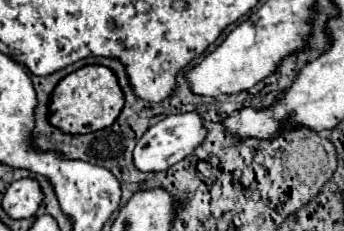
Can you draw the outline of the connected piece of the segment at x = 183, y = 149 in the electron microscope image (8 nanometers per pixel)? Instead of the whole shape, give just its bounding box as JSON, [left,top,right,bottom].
[132,114,206,172]

